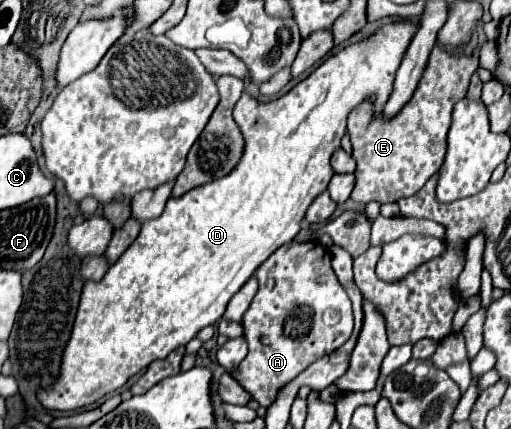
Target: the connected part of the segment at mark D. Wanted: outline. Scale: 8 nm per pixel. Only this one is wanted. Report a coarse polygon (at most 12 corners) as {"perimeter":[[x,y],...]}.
{"perimeter":[[419,21],[233,109],[229,175],[171,197],[85,283],[73,411],[187,345],[333,177]]}

